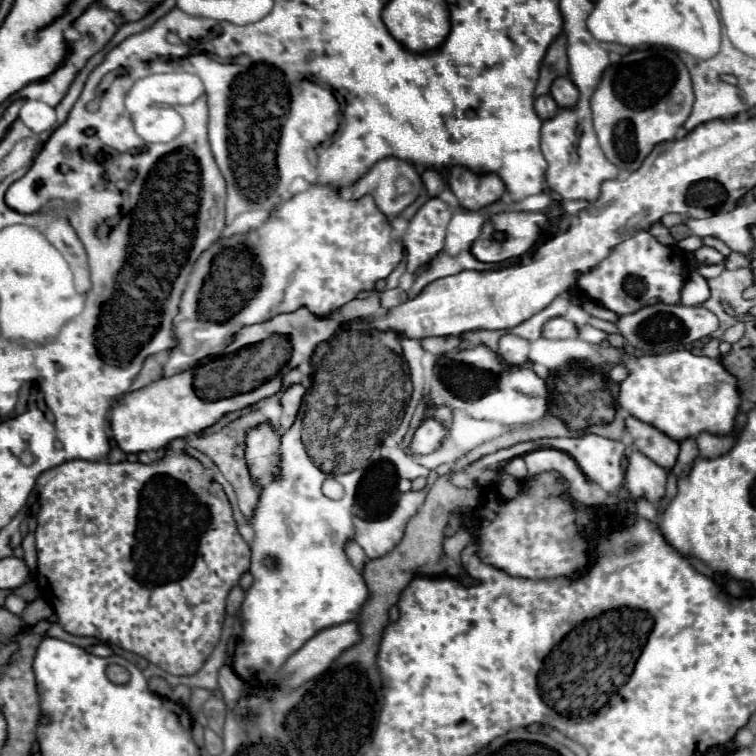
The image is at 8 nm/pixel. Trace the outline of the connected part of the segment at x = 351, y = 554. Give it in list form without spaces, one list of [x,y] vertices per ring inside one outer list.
[[[351,541],[351,543],[347,545],[347,557],[349,557],[349,561],[351,561],[353,565],[357,565],[359,571],[365,567],[365,561],[367,561],[365,551],[363,551],[355,541]]]

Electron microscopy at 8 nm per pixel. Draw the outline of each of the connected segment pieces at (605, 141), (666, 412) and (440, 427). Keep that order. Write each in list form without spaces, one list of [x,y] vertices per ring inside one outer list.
[[[665,47],[635,49],[623,55],[619,63],[613,63],[605,69],[599,87],[591,97],[593,123],[595,123],[595,133],[599,137],[599,145],[605,157],[623,171],[639,169],[643,159],[653,151],[655,145],[675,139],[677,127],[681,127],[687,121],[691,107],[693,107],[693,87],[691,87],[689,69],[675,51]]]
[[[681,349],[665,355],[625,357],[623,365],[629,369],[629,377],[619,387],[617,403],[639,421],[657,427],[675,441],[697,437],[701,431],[717,435],[733,431],[739,391],[735,377],[725,371],[719,359],[699,357]]]
[[[427,415],[427,417],[423,417],[421,425],[417,427],[417,431],[411,439],[409,451],[413,455],[429,455],[443,445],[445,433],[447,433],[447,427],[443,425],[443,421],[437,419],[435,415]]]

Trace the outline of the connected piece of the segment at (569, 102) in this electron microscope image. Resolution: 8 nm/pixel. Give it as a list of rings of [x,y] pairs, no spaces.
[[[557,77],[551,85],[551,97],[557,101],[559,107],[573,107],[579,99],[579,89],[569,77]]]

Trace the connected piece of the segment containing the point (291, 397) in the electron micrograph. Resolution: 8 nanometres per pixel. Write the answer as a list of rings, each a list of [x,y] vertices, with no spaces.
[[[291,385],[283,391],[283,397],[281,397],[281,405],[283,405],[283,417],[281,417],[281,425],[285,429],[289,429],[295,421],[295,415],[299,411],[299,405],[301,405],[301,399],[303,399],[303,393],[305,393],[305,387],[303,385]]]

